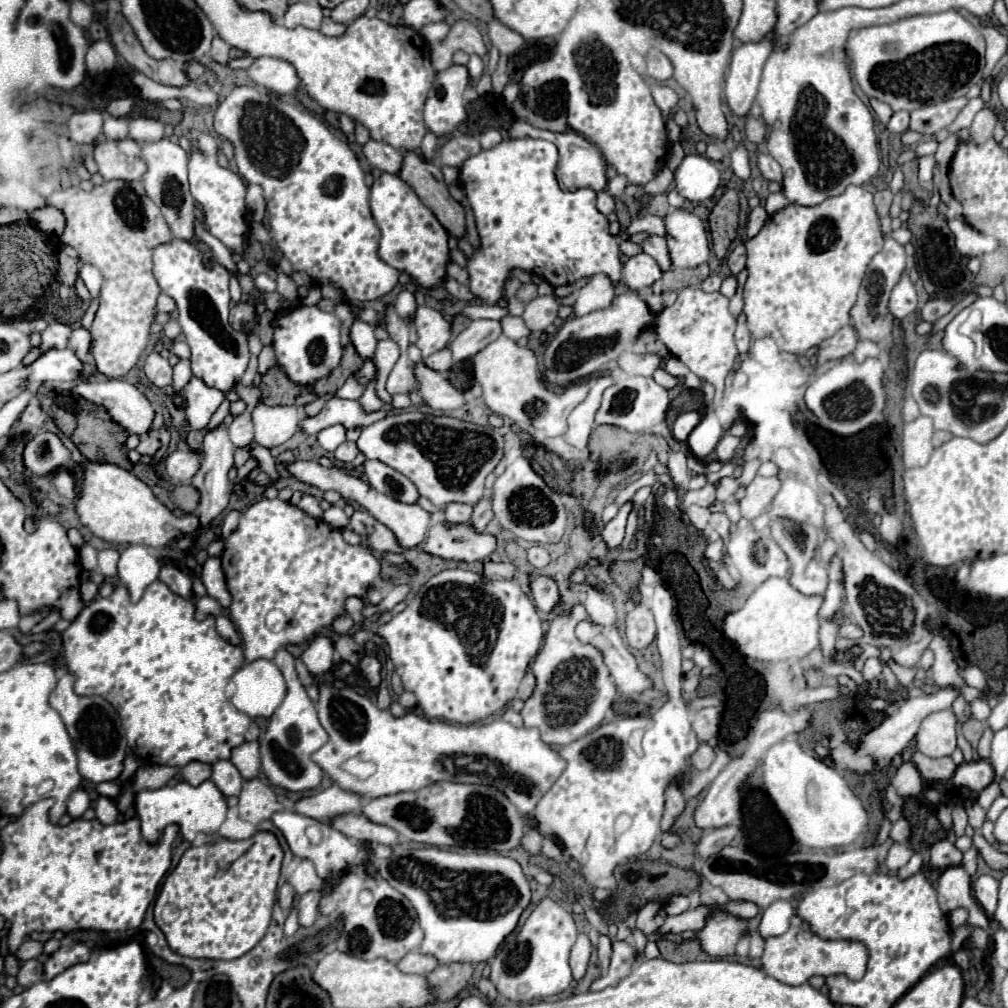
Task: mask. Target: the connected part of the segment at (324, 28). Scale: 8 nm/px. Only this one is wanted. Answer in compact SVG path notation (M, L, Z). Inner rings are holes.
M325 18L325 20L321 22L321 32L323 32L325 36L339 36L339 34L345 32L345 26L333 22L331 18Z

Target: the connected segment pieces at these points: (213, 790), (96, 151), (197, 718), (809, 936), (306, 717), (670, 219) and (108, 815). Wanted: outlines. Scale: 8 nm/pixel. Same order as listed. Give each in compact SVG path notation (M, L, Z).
M211 780L203 782L197 788L187 782L179 782L175 786L163 786L159 790L143 790L135 796L135 804L137 804L137 816L141 818L141 832L147 842L157 842L161 838L163 828L171 822L179 824L181 836L193 842L195 834L199 832L205 832L205 834L217 832L227 812L225 796L221 794L221 790L217 790L217 786Z
M131 138L103 140L103 142L93 144L93 158L99 166L99 174L105 180L139 180L143 176L143 172L147 170L145 160L141 158L141 146Z
M155 580L143 594L143 598L133 604L129 600L129 592L125 586L117 586L113 590L113 594L109 598L101 598L101 600L93 600L89 602L83 612L73 620L73 624L61 634L61 664L63 670L73 674L77 678L75 682L75 692L81 696L89 696L89 694L97 694L103 696L109 704L115 706L115 710L121 716L123 729L128 747L133 750L133 754L143 762L143 764L167 764L167 766L185 766L191 760L199 760L199 762L207 762L213 764L217 760L225 760L231 756L231 750L241 746L241 730L247 730L251 724L251 718L243 712L239 712L237 708L233 708L231 700L225 694L225 686L229 684L231 676L243 666L243 648L229 644L227 640L223 640L219 636L219 632L215 630L215 618L207 616L205 620L197 620L195 618L195 602L193 600L185 600L181 596L177 596L175 592L171 592L171 588L167 584L163 584L161 580Z
M797 914L791 918L791 926L783 936L771 936L765 940L765 952L761 956L763 970L779 982L799 986L811 976L847 976L849 980L861 980L867 970L869 950L863 942L855 940L825 940L819 938L811 926Z
M279 648L273 662L279 666L279 670L285 676L287 696L281 702L281 706L275 710L275 714L271 716L267 732L261 740L261 766L269 782L275 786L281 786L293 792L309 790L309 788L315 788L323 778L323 770L313 760L309 760L309 756L327 742L327 734L323 732L317 720L315 704L309 700L303 684L297 678L295 658L285 648Z
M675 210L665 216L667 246L671 264L693 268L709 260L709 242L703 222L689 210Z
M99 796L95 802L95 814L101 824L113 824L117 820L119 796Z

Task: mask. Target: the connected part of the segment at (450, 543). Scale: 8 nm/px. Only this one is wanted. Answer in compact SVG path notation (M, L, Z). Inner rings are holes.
M437 522L431 526L423 550L447 560L475 562L483 560L495 550L495 538L489 534L477 534L465 524L447 528L443 522Z

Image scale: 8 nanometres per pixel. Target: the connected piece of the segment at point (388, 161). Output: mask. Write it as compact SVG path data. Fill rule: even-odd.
M369 140L363 146L363 154L369 160L371 166L389 172L389 174L397 174L401 168L401 152L385 142L377 142L377 140Z

